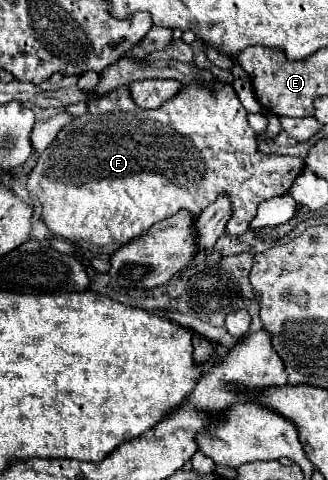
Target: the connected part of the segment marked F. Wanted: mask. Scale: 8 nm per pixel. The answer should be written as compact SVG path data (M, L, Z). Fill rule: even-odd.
M123 85L123 87L117 87L115 91L109 91L105 93L103 97L93 97L89 103L87 103L87 113L83 117L75 117L69 125L65 125L55 141L39 155L39 161L37 165L33 167L33 171L29 173L29 181L27 181L27 189L41 201L43 205L43 221L45 225L59 237L65 237L67 241L75 243L75 245L85 245L87 249L91 249L93 253L107 253L111 255L113 251L117 251L121 245L129 243L133 237L141 235L143 231L147 231L151 225L167 219L167 217L173 217L175 213L179 213L181 209L187 209L193 217L201 215L201 211L215 203L217 197L221 195L227 195L229 201L231 201L231 219L225 227L225 233L229 237L239 237L243 235L247 229L249 229L249 223L253 221L255 217L255 211L257 211L257 205L265 199L271 199L271 197L277 197L277 195L285 195L289 191L289 187L293 185L295 177L303 171L303 161L299 157L291 157L287 155L287 161L277 155L277 153L261 153L258 149L259 140L273 140L281 131L281 126L278 117L275 115L269 115L268 128L265 133L255 133L249 123L247 123L247 111L243 109L243 105L239 103L239 97L237 93L229 87L229 85L215 85L213 89L205 89L205 87L197 87L197 85L187 85L183 87L181 93L177 93L173 99L165 101L159 109L141 109L137 107L133 101L131 101L131 95L129 95L129 87Z

